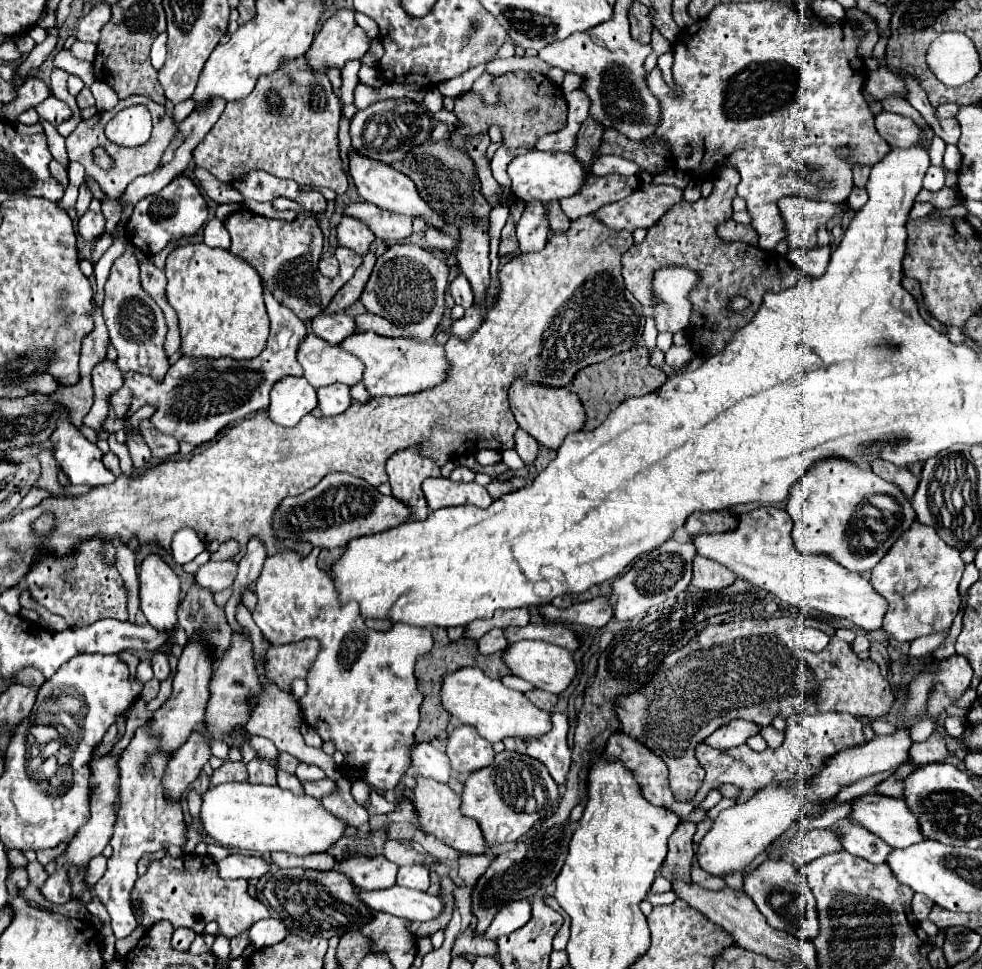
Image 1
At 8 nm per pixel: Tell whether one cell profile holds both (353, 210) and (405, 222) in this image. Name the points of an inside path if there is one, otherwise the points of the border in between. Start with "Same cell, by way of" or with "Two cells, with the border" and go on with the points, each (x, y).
Same cell, by way of (389, 224)

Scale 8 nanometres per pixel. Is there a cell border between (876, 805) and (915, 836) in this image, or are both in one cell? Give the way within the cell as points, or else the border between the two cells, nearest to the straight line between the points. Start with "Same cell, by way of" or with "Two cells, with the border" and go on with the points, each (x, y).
Same cell, by way of (899, 818)

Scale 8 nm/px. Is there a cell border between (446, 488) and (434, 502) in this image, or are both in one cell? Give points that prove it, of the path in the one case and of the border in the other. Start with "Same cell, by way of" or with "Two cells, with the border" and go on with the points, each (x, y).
Same cell, by way of (437, 494)

